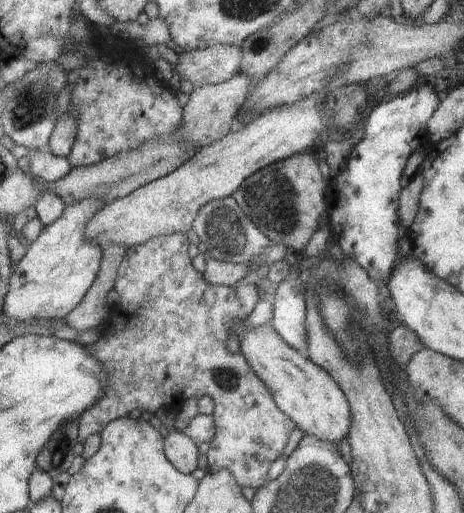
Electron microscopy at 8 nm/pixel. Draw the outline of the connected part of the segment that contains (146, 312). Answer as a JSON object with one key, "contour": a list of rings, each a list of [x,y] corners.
{"contour":[[[174,233],[170,236],[155,237],[145,245],[139,245],[127,252],[119,270],[115,290],[121,295],[121,305],[115,305],[111,321],[104,323],[105,331],[97,345],[89,346],[91,353],[111,369],[111,385],[99,405],[83,419],[80,425],[80,441],[85,442],[91,435],[100,434],[117,419],[129,416],[135,409],[155,414],[159,409],[179,409],[191,397],[211,395],[215,409],[212,413],[217,431],[210,441],[207,456],[207,471],[228,469],[237,478],[239,485],[260,488],[265,481],[267,469],[283,453],[289,433],[295,429],[295,422],[278,408],[269,386],[255,373],[246,357],[227,351],[229,335],[233,327],[246,319],[257,303],[257,284],[237,281],[233,287],[211,285],[197,273],[187,255],[187,235]]]}

